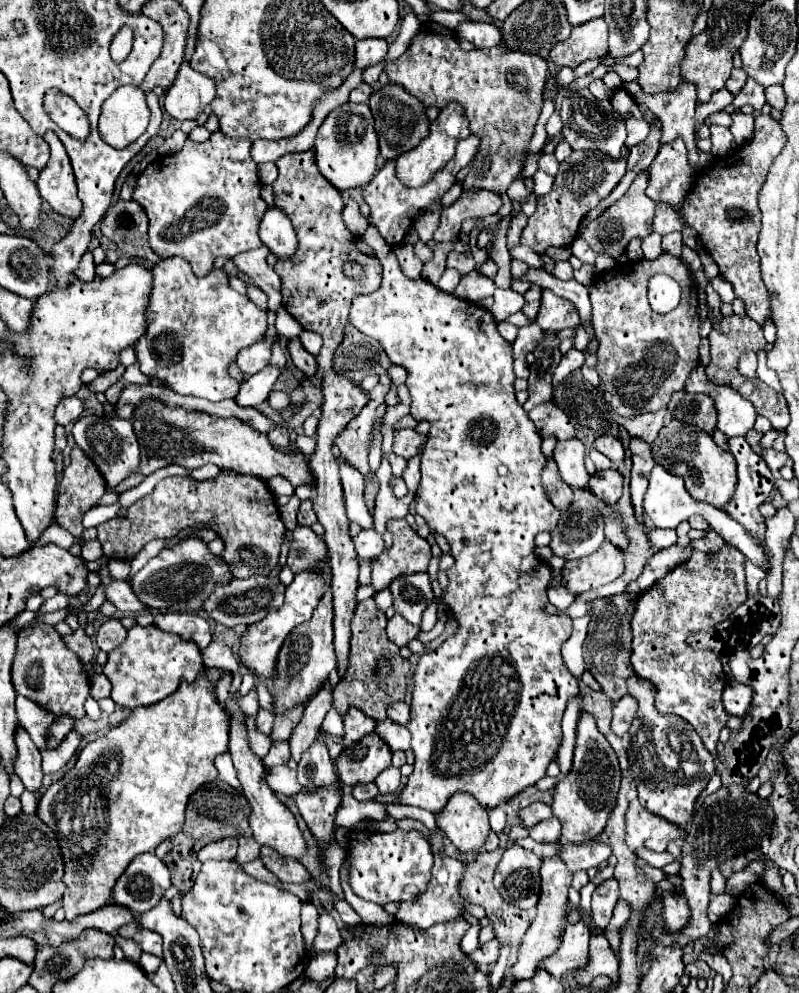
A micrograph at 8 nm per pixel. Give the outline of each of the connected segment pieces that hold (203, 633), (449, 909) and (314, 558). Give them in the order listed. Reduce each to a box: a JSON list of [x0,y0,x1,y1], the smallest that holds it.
[[154,613,212,649],[394,851,464,929],[288,527,326,573]]

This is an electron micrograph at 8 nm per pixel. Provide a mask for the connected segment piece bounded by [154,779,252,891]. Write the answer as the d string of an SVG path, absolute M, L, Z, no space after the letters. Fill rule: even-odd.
M220 779L204 783L198 791L194 791L190 795L188 805L186 805L186 821L184 821L182 831L170 839L164 839L154 851L156 857L160 857L164 861L164 865L170 869L172 885L178 891L186 891L194 885L196 873L200 871L200 861L196 857L200 847L204 847L206 843L216 841L216 839L242 837L242 835L248 837L248 833L252 833L248 829L248 813L250 813L248 799L240 791L232 789L228 783L224 783ZM202 813L210 813L210 819L204 817Z

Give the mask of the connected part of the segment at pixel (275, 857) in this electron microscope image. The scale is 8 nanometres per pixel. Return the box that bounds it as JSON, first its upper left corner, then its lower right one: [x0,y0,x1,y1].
[260,847,310,883]

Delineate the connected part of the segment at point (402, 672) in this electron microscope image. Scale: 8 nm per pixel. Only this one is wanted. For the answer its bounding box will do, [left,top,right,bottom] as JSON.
[334,599,410,719]

